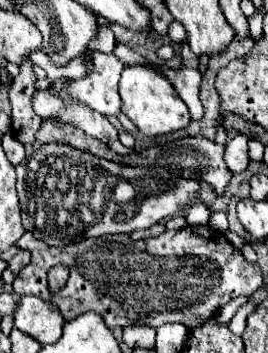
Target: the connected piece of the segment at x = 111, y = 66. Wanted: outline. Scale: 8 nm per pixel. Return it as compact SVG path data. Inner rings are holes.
M98 52L94 54L94 72L80 80L62 78L50 84L48 90L52 90L54 96L60 94L62 100L66 96L76 98L78 102L92 106L92 110L104 114L104 116L116 116L121 112L121 98L119 95L119 82L122 70L126 64L118 60L114 54Z

